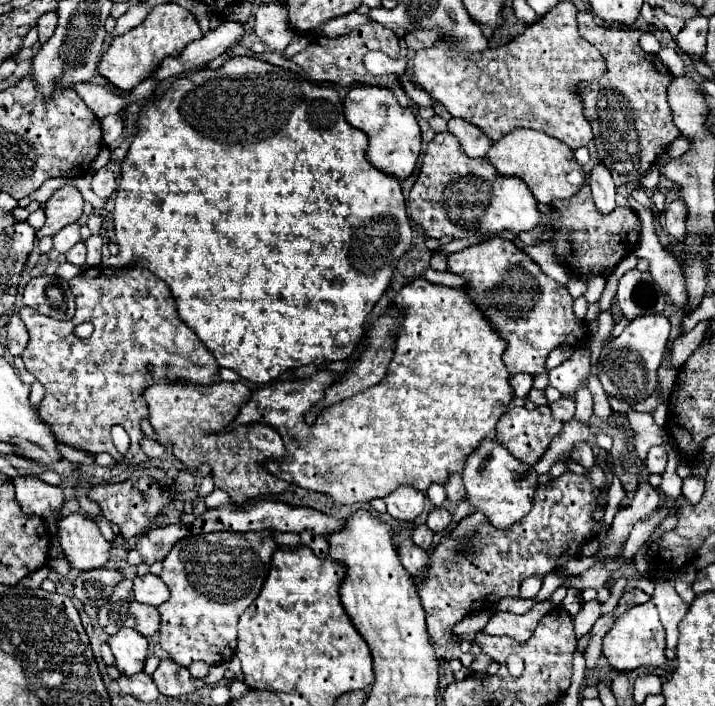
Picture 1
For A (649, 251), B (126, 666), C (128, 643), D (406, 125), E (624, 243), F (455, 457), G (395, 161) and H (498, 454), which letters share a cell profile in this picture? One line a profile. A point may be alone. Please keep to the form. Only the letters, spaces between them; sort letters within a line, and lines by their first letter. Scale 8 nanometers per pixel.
A
B C
D G
E
F
H

